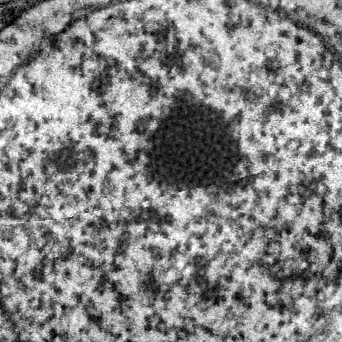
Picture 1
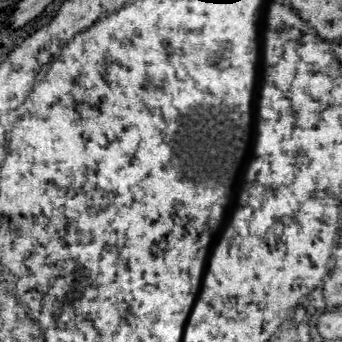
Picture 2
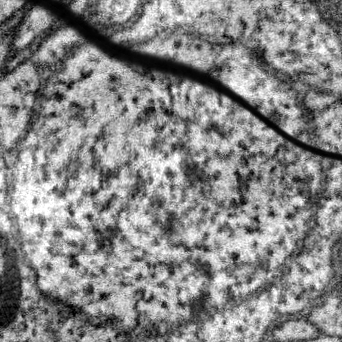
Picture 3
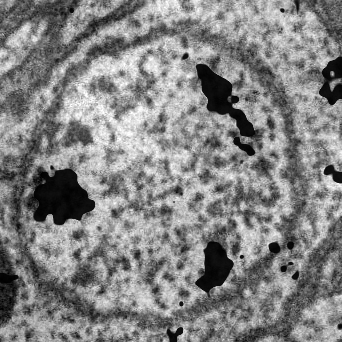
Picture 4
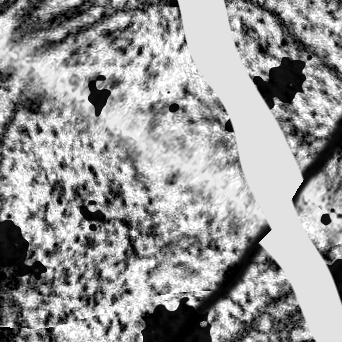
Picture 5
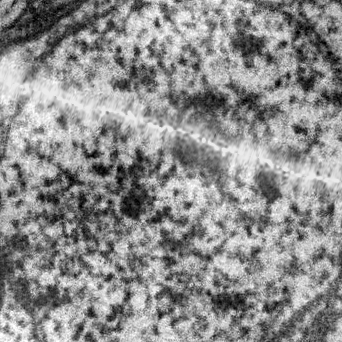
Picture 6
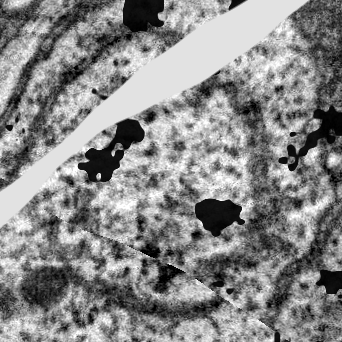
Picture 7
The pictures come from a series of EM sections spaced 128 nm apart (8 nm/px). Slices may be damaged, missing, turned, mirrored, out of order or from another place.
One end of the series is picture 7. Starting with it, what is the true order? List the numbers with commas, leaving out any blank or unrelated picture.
7, 4, 3, 5, 6, 2, 1

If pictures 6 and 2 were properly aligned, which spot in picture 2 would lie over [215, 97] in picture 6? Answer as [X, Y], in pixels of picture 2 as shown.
[240, 105]

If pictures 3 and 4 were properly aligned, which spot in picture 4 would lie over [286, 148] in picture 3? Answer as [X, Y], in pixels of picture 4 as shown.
[282, 157]

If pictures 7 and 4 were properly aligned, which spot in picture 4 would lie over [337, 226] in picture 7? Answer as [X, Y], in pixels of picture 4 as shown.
[339, 220]

